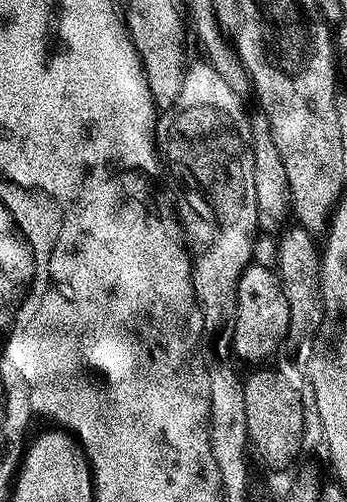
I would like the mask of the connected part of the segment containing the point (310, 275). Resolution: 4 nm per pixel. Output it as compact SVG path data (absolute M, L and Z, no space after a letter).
M289 225L280 232L279 261L275 274L281 281L281 288L287 297L287 333L283 351L291 355L299 350L301 345L312 344L321 332L325 306L323 305L323 289L321 288L321 252L322 248L315 240L314 232L300 225Z

